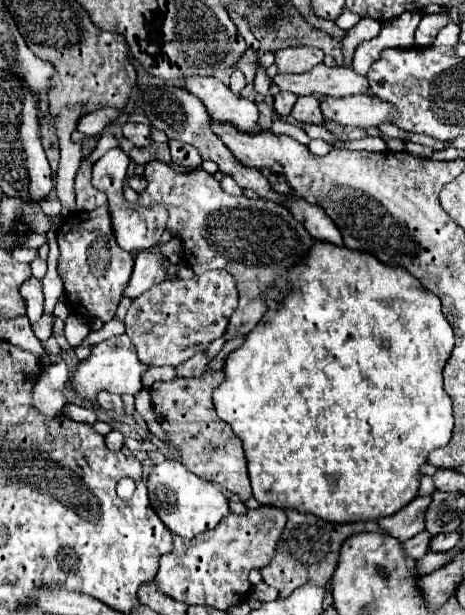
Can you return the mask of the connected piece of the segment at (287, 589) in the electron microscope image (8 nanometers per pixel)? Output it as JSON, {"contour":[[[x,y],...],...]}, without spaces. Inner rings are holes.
{"contour":[[[286,509],[288,523],[280,535],[280,543],[276,547],[274,559],[260,569],[262,579],[266,585],[278,589],[278,597],[284,599],[288,597],[294,589],[312,583],[318,587],[324,587],[330,583],[332,573],[338,563],[338,553],[340,545],[354,533],[364,533],[364,531],[380,531],[376,521],[368,523],[328,523],[324,519],[318,519],[314,515],[302,515],[298,511]]]}

